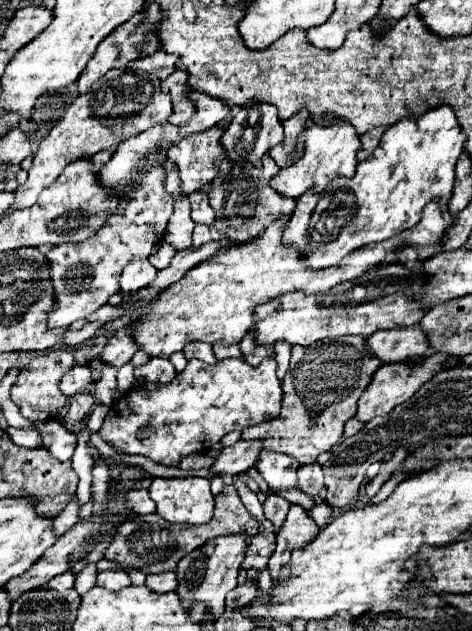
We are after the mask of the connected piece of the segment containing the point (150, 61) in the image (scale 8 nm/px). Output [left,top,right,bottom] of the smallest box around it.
[131,50,179,80]

